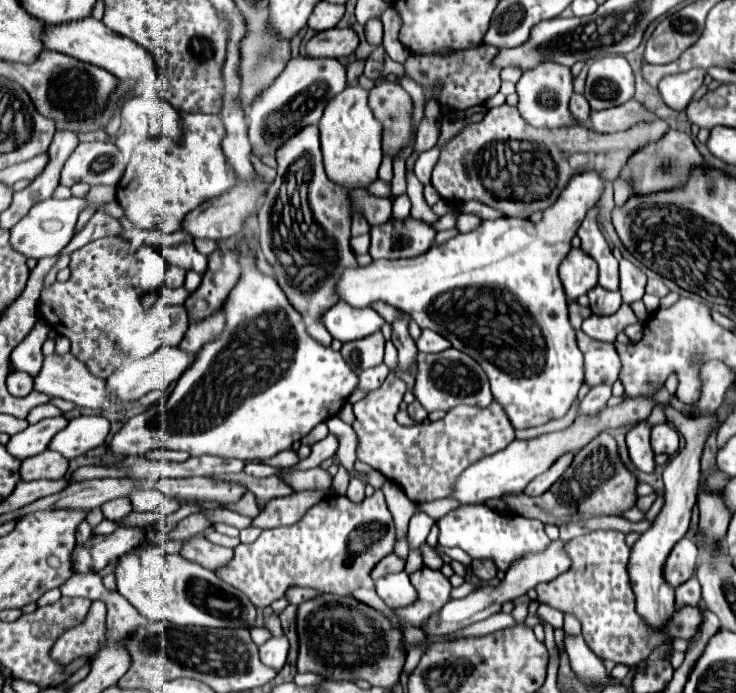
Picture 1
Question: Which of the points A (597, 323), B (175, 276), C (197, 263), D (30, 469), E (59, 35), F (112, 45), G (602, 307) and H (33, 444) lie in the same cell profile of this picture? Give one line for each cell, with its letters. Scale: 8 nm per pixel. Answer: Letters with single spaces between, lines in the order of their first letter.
A
B
C
D
E F
G
H

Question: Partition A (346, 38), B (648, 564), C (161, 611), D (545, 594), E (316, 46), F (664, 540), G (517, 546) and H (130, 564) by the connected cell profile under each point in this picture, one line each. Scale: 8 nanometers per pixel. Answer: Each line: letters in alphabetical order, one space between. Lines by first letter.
A E
B F
C H
D
G

